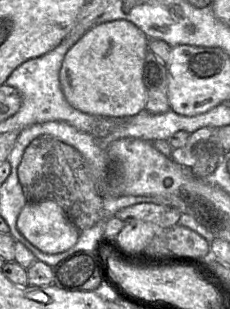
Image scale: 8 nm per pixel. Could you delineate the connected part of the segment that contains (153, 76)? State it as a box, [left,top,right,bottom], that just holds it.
[143,49,170,114]

